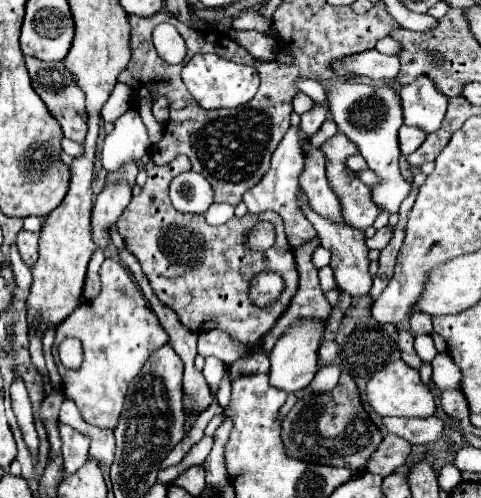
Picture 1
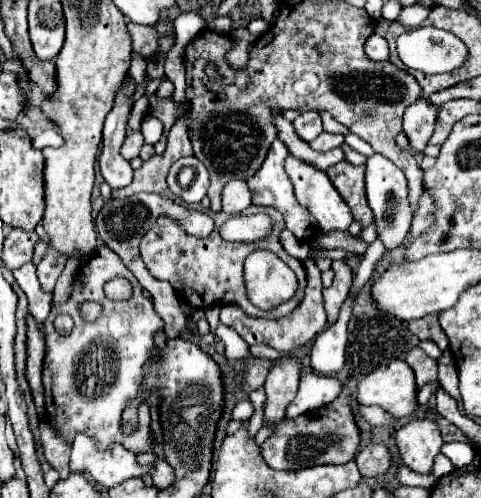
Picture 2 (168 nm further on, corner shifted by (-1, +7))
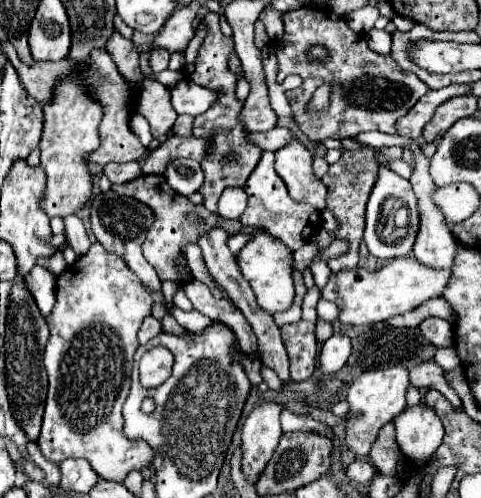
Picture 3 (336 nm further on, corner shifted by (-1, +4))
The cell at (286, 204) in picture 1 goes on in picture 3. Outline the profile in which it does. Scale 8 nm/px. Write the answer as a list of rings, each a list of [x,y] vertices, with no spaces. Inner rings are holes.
[[[274,152],[262,154],[262,160],[258,162],[258,166],[254,168],[254,172],[250,174],[250,178],[244,184],[244,192],[248,194],[248,206],[246,206],[244,214],[240,216],[240,222],[246,226],[266,228],[270,234],[280,238],[290,250],[298,250],[306,240],[310,240],[310,236],[316,230],[314,222],[320,222],[318,210],[314,206],[294,202],[290,198],[290,194],[286,192],[284,180],[274,170]]]

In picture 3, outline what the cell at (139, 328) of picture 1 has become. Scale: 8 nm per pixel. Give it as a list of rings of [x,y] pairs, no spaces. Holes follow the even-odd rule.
[[[94,242],[90,250],[56,280],[56,306],[46,318],[50,338],[44,352],[44,366],[48,372],[48,398],[38,446],[48,460],[60,464],[66,458],[86,458],[104,480],[122,482],[130,470],[150,468],[154,462],[154,448],[146,442],[130,442],[122,436],[122,404],[130,390],[132,358],[138,350],[138,330],[146,316],[152,314],[152,296],[140,284],[134,272],[116,256]]]

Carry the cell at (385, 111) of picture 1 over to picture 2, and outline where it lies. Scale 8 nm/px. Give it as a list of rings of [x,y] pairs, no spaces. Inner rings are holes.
[[[374,155],[366,163],[366,197],[368,205],[374,213],[374,223],[378,231],[378,239],[382,241],[386,251],[394,251],[406,243],[410,223],[412,223],[412,207],[408,203],[408,181],[392,161],[382,155]]]

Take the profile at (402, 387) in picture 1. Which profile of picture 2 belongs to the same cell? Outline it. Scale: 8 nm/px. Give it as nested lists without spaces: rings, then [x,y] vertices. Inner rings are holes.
[[[394,359],[358,381],[356,399],[362,405],[380,405],[394,417],[412,415],[418,407],[414,371],[406,361]]]

